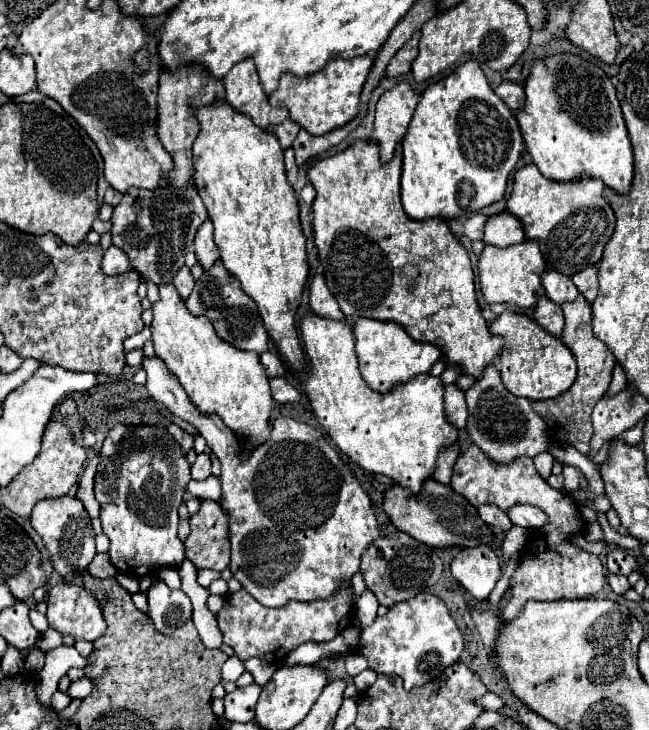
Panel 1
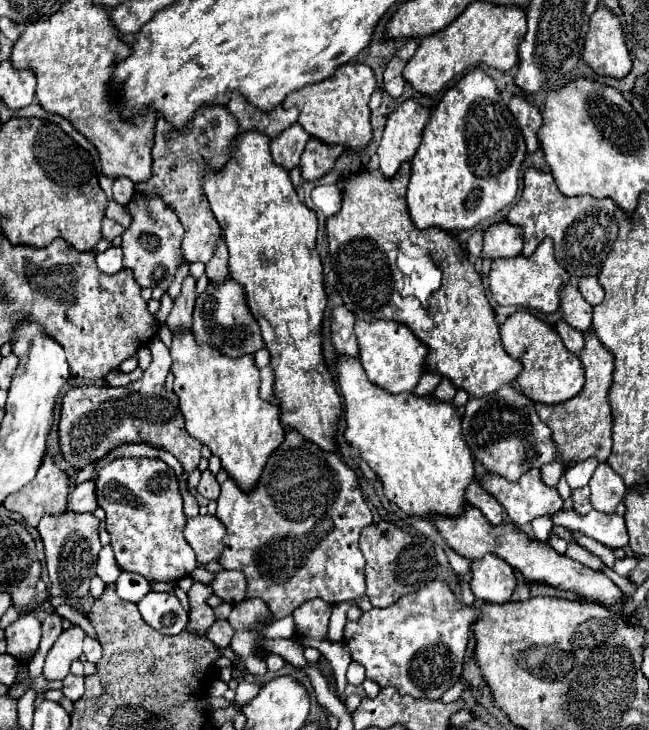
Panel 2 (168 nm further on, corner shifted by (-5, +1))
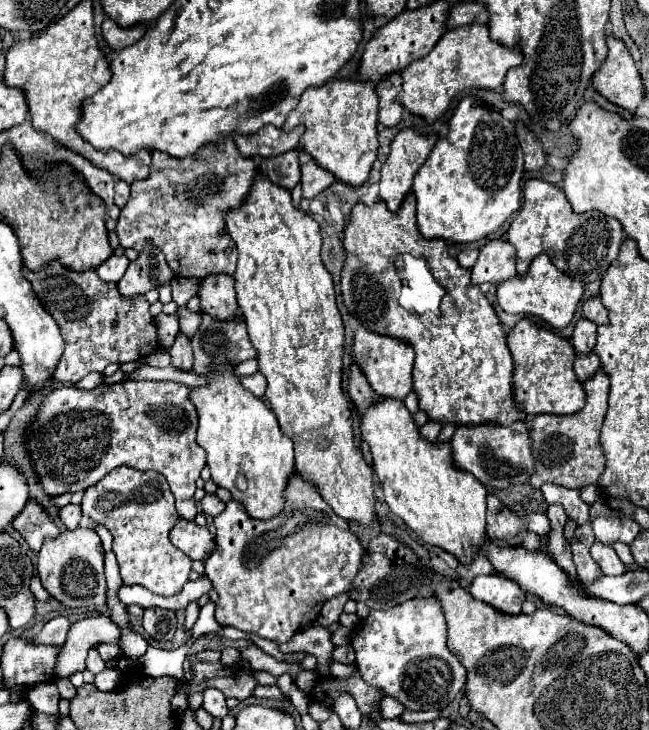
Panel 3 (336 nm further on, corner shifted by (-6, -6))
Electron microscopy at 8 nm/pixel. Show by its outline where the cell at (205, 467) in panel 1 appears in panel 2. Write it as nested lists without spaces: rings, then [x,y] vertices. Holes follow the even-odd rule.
[[[205,470],[205,472],[201,474],[201,482],[199,482],[199,486],[197,486],[197,492],[199,492],[203,498],[207,498],[207,500],[217,500],[217,498],[219,498],[219,482],[215,480],[215,476],[213,476],[209,470]]]

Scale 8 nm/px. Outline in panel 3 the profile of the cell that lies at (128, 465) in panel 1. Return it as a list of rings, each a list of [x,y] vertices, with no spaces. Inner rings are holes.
[[[116,467],[94,487],[86,489],[82,511],[112,533],[112,551],[118,559],[124,585],[142,585],[160,597],[174,597],[182,591],[192,569],[192,559],[170,543],[170,527],[174,527],[180,517],[164,475]]]

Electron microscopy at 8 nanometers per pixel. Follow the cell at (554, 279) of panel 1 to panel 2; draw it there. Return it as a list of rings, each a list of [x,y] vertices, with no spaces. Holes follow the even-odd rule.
[[[571,284],[565,286],[565,292],[561,292],[561,310],[563,310],[563,320],[579,330],[579,332],[587,332],[591,330],[591,314],[593,314],[593,306],[587,304],[583,300],[583,296],[579,294],[579,290]]]

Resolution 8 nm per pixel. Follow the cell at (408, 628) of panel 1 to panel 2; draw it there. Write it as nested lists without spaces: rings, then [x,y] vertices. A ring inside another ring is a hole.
[[[433,580],[431,584],[427,584],[427,586],[423,586],[423,588],[419,588],[419,590],[415,590],[415,592],[411,592],[411,594],[405,594],[405,596],[401,596],[395,604],[391,604],[391,606],[387,606],[387,608],[371,608],[369,612],[363,612],[361,614],[361,618],[359,620],[347,620],[347,624],[345,624],[345,644],[349,646],[349,650],[351,650],[351,658],[355,660],[355,662],[359,662],[361,666],[365,666],[365,670],[367,670],[367,678],[369,680],[373,680],[373,682],[377,682],[381,688],[387,688],[387,686],[393,686],[401,696],[413,696],[413,698],[425,698],[425,700],[439,700],[459,678],[461,678],[461,670],[463,670],[463,658],[465,658],[465,648],[467,648],[467,642],[469,642],[469,628],[475,618],[477,618],[480,614],[481,608],[483,607],[484,601],[477,600],[472,606],[467,606],[467,604],[463,604],[463,602],[459,602],[457,598],[455,598],[455,594],[451,592],[451,588],[447,586],[447,582],[443,582],[443,580]]]

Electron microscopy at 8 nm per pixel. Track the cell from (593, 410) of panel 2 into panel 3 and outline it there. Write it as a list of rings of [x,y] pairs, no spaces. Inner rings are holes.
[[[598,369],[586,383],[586,405],[574,415],[536,415],[532,419],[532,439],[534,439],[534,459],[536,473],[530,479],[534,489],[540,489],[544,483],[558,483],[564,487],[580,489],[586,485],[598,485],[606,459],[600,445],[600,427],[608,409],[608,389],[610,377]]]

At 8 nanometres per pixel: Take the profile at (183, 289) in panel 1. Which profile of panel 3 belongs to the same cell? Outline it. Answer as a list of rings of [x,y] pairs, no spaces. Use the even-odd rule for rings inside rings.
[[[178,333],[176,341],[170,347],[170,357],[172,357],[172,367],[176,369],[184,369],[190,371],[192,369],[192,347],[190,347],[190,339],[186,339],[186,335]]]

